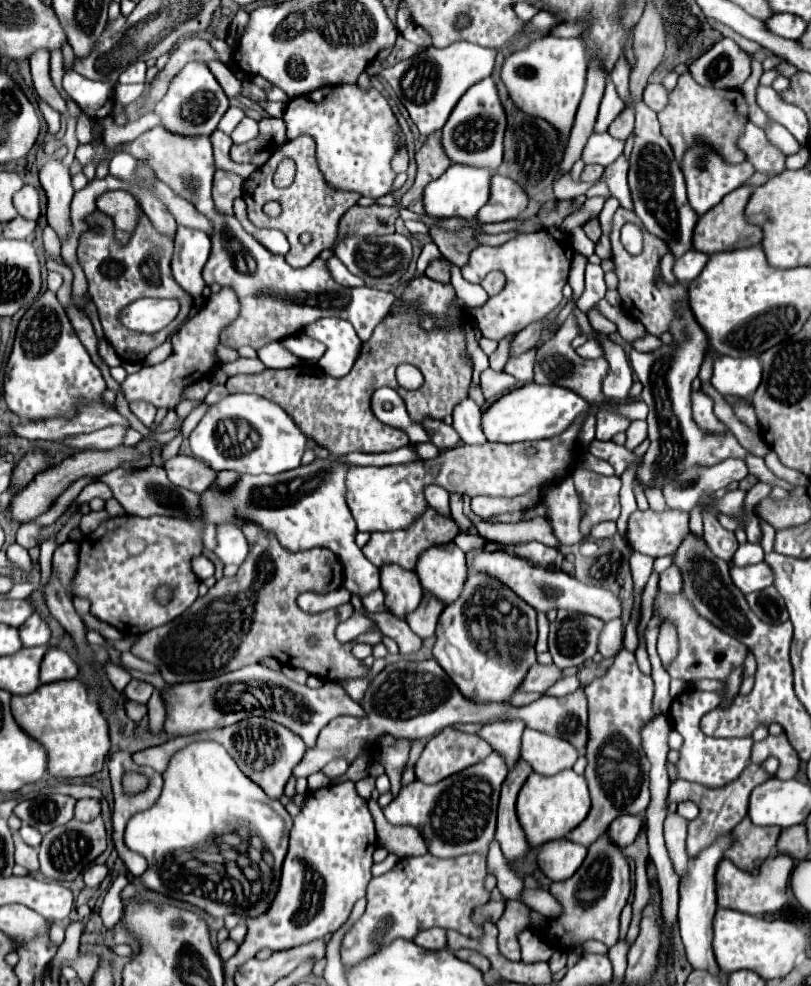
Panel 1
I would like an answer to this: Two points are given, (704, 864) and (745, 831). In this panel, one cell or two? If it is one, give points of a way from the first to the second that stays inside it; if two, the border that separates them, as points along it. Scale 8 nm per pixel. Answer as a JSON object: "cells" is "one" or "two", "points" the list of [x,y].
{"cells":"two","points":[[723,859],[725,851],[727,851],[727,849],[732,845],[733,838],[731,832]]}

